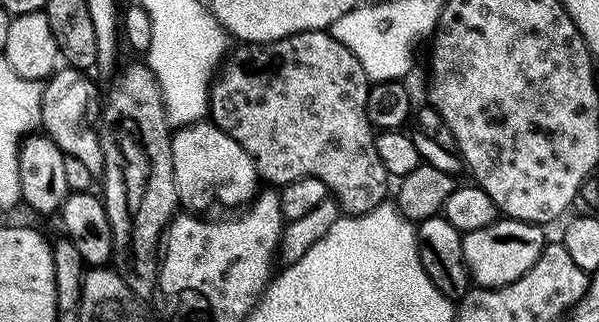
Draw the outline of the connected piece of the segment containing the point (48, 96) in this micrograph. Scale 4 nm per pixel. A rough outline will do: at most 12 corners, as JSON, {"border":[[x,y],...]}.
{"border":[[78,68],[42,88],[42,128],[104,170],[102,96]]}

